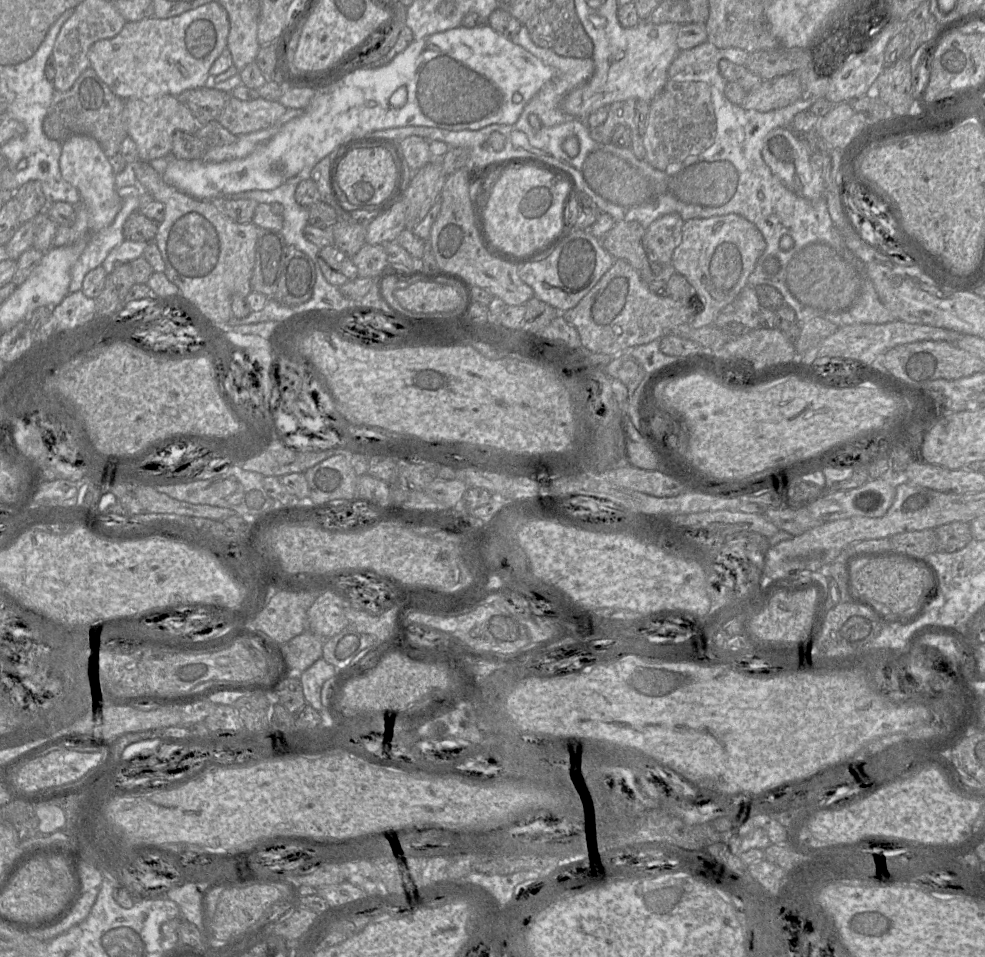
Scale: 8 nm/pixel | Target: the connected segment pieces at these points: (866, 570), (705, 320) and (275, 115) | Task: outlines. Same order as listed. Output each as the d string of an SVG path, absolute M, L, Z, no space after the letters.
M895 556L855 561L852 564L851 579L859 595L885 605L891 612L900 616L915 614L935 582L934 575L927 565Z
M737 214L685 221L681 239L671 258L676 273L684 276L694 287L701 306L694 306L690 325L700 328L712 325L718 313L731 303L748 284L748 277L766 248L759 229Z
M230 96L217 121L230 133L239 136L272 127L286 110L279 101L262 97L243 101Z

